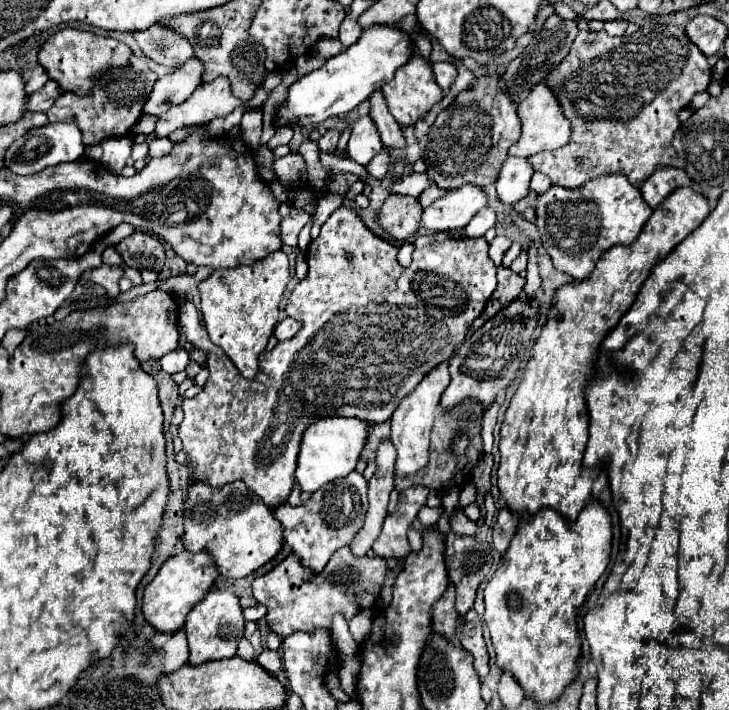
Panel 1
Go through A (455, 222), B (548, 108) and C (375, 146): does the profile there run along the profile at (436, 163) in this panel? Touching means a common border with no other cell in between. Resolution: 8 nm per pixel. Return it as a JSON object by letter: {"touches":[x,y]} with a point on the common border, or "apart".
{"A":{"touches":[467,183]},"B":{"touches":[520,131]},"C":"apart"}

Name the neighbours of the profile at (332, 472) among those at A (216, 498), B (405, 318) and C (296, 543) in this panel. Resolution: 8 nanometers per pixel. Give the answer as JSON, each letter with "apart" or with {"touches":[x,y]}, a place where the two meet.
{"A":"apart","B":{"touches":[314,423]},"C":{"touches":[332,481]}}

